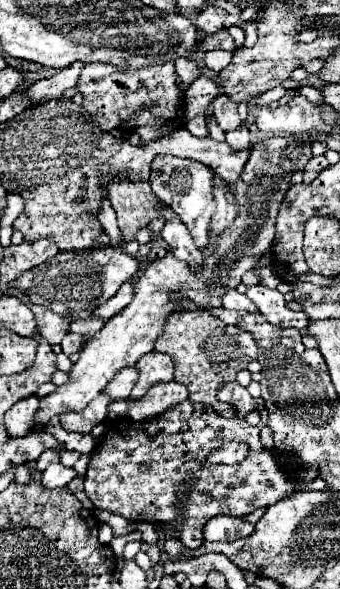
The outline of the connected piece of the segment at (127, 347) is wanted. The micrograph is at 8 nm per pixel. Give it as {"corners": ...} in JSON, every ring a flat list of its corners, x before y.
{"corners":[[295,135,295,137,273,137,261,141,251,147,249,161,235,183,235,197,239,201,239,213,231,227,225,229,219,237,209,237,209,245,203,249,203,271,191,273,189,267,167,253,163,259,151,261,149,267,141,273,135,283,133,301,115,317,111,317,103,329,91,337,91,341,81,351,79,361,69,371,69,381,61,385,55,393,47,395,41,401,41,407,35,415,35,427,43,427,49,423,53,415,61,415,65,411,81,411,89,401,103,393,107,383,115,377,115,373,123,367,131,367,145,353,153,351,155,339,161,333,161,325,169,313,173,313,173,305,167,301,169,291,183,291,197,305,221,305,221,293,217,289,237,287,243,273,249,271,261,255,271,247,275,237,275,217,279,205,289,189,291,175,307,165,311,155,313,137,311,135]]}

